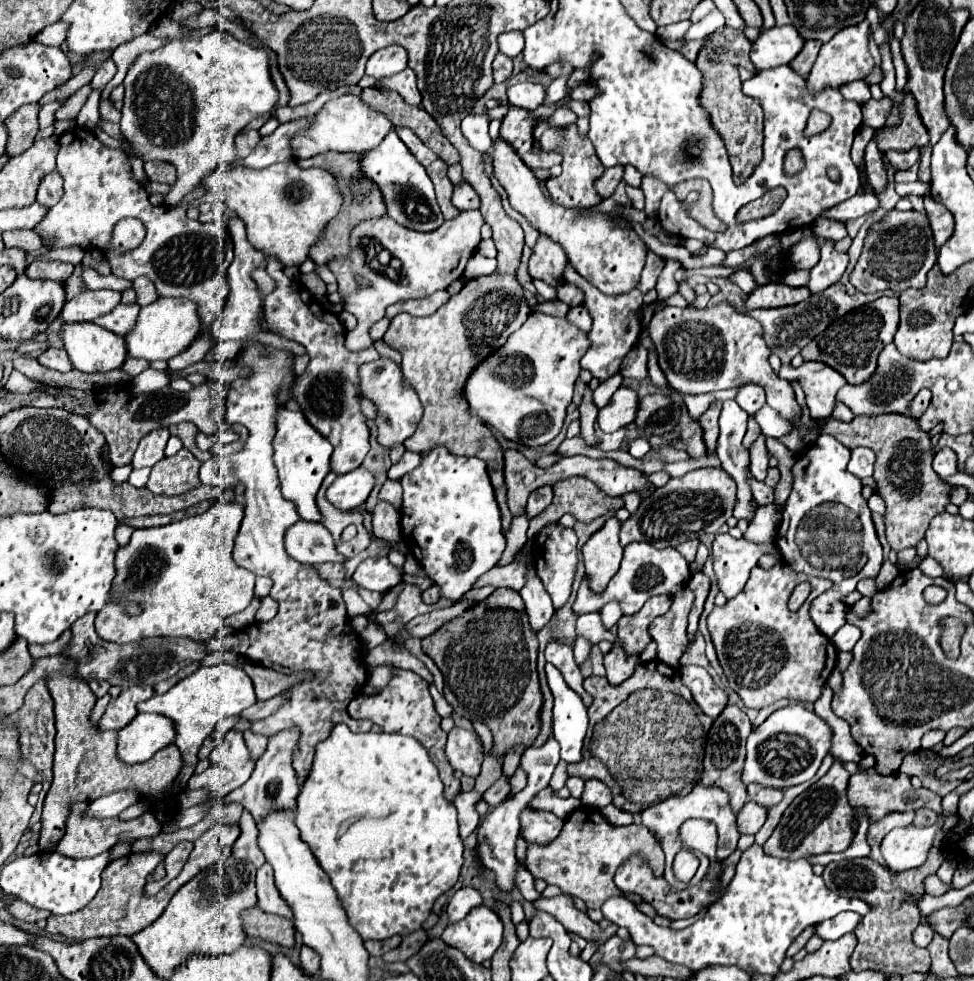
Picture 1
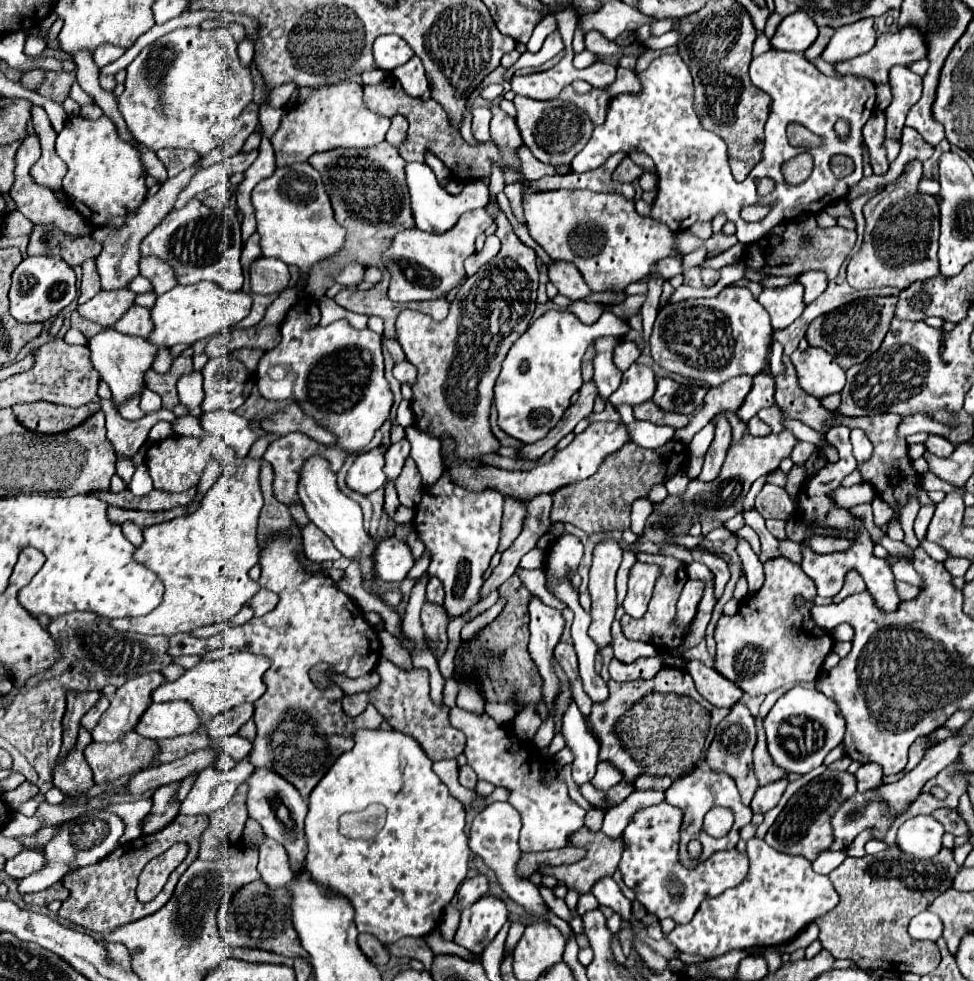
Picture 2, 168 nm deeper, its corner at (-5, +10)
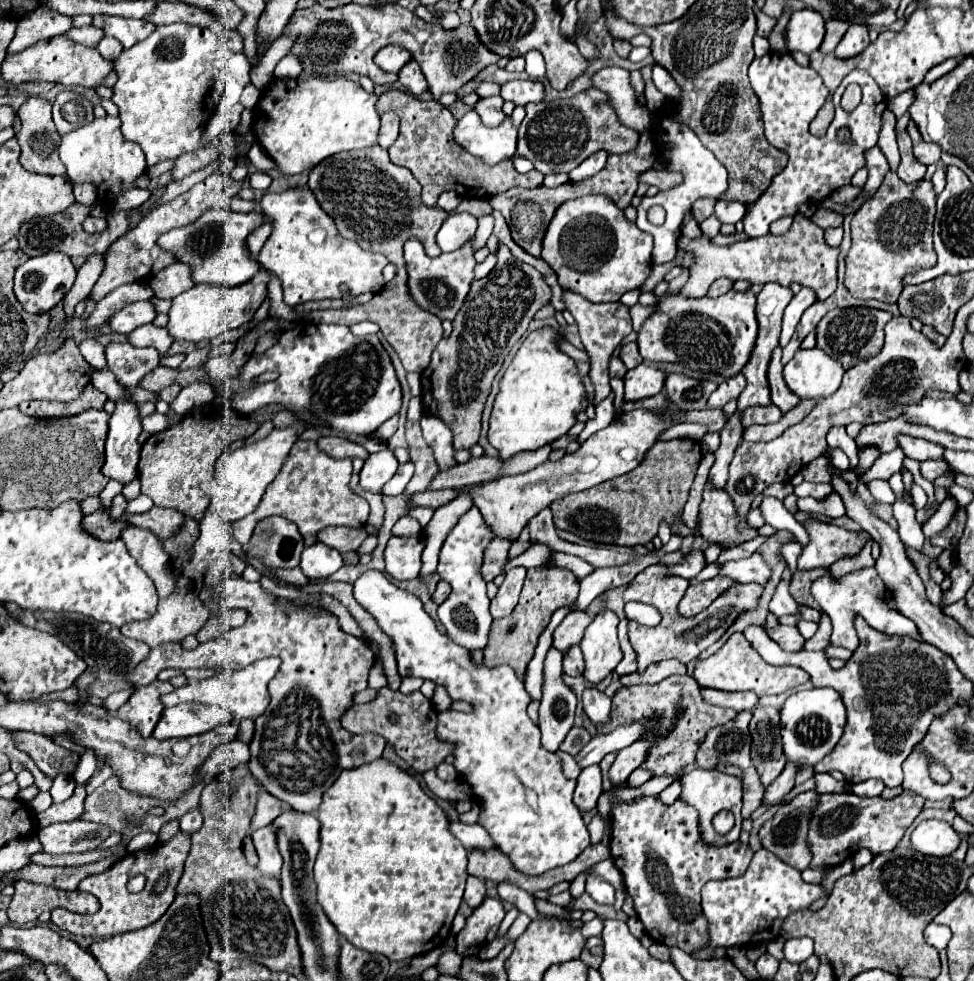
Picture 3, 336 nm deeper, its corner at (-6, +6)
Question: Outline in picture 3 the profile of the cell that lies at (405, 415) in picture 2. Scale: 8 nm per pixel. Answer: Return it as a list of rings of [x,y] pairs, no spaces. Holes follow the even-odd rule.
[[[390,450],[370,454],[360,470],[360,486],[370,492],[380,492],[382,486],[396,474],[398,460]]]

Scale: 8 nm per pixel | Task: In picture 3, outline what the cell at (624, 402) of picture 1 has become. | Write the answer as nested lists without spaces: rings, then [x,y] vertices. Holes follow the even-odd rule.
[[[640,364],[634,370],[628,370],[624,376],[624,384],[626,384],[624,400],[628,402],[628,400],[642,400],[656,396],[664,388],[664,380],[666,374],[662,370]]]

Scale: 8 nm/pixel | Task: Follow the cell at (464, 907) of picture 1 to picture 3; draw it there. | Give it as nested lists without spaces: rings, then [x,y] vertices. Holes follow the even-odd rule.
[[[468,876],[466,892],[464,892],[464,902],[470,908],[476,908],[476,906],[482,904],[484,898],[486,898],[486,884],[484,884],[484,880],[476,878],[476,876]]]

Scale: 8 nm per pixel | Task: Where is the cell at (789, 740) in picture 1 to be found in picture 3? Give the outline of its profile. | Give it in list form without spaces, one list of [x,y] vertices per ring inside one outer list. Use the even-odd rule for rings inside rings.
[[[812,688],[792,694],[780,716],[782,724],[782,740],[784,740],[784,752],[790,762],[796,762],[798,768],[802,766],[814,766],[820,762],[826,754],[832,752],[832,748],[842,738],[842,730],[846,724],[846,708],[840,700],[840,694],[832,688]]]

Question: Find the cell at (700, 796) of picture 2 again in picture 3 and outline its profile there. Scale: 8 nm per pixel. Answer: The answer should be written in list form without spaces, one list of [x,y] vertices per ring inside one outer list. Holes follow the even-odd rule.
[[[694,768],[694,770],[686,772],[680,782],[682,782],[682,796],[680,798],[684,802],[692,804],[698,810],[698,814],[700,814],[700,830],[702,830],[704,842],[714,844],[714,846],[724,846],[724,844],[736,842],[738,840],[738,834],[740,834],[740,824],[742,824],[742,816],[740,816],[740,808],[742,808],[742,780],[740,778],[734,778],[734,776],[728,776],[724,772],[718,772],[718,770]],[[720,810],[728,810],[736,818],[734,828],[728,834],[718,834],[714,830],[714,826],[712,826],[712,820],[714,820],[714,816]]]

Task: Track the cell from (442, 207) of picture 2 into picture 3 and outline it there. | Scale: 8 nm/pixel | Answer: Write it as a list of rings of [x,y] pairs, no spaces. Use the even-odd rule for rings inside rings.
[[[462,212],[462,214],[448,216],[438,232],[438,246],[442,248],[442,252],[458,250],[460,246],[464,246],[464,242],[474,238],[476,226],[478,224],[472,214]]]

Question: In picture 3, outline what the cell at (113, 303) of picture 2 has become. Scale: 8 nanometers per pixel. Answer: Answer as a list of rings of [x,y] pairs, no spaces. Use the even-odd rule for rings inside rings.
[[[132,302],[124,306],[120,312],[116,312],[108,324],[118,334],[130,334],[138,326],[150,324],[154,318],[156,318],[156,310],[150,302]]]

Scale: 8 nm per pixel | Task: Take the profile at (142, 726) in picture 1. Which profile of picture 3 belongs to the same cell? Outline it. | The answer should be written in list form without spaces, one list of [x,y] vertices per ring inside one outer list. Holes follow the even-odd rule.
[[[178,704],[166,708],[160,722],[156,724],[154,736],[158,740],[168,738],[186,738],[204,734],[216,726],[232,722],[232,714],[218,706],[204,706],[204,704]]]

